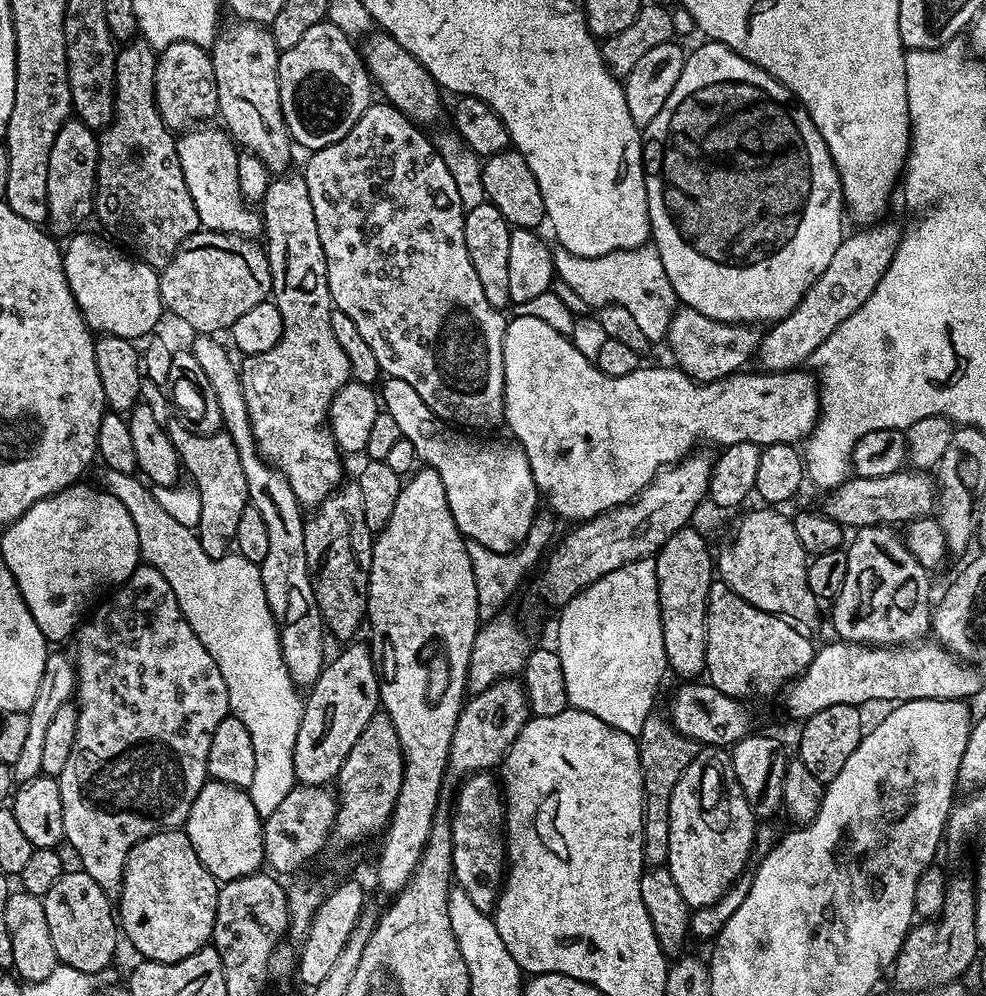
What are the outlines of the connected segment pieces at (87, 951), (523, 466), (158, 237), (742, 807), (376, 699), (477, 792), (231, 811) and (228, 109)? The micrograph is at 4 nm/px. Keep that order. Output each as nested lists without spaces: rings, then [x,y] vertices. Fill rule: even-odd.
[[[66,870],[62,874],[62,878],[58,878],[58,883],[51,888],[50,894],[46,894],[42,899],[44,901],[44,909],[46,910],[46,923],[50,926],[50,938],[54,942],[54,950],[56,951],[56,958],[59,963],[65,964],[66,966],[74,966],[74,970],[82,970],[83,972],[87,972],[89,974],[97,974],[96,972],[100,972],[104,967],[107,966],[108,963],[111,962],[112,959],[116,956],[116,932],[118,936],[118,916],[114,911],[114,904],[110,901],[109,893],[106,893],[102,890],[102,886],[98,886],[98,882],[94,882],[94,878],[90,878],[90,874],[86,874],[83,870],[75,870],[76,872],[72,872],[72,870]]]
[[[390,376],[383,384],[383,411],[388,412],[394,422],[398,422],[401,437],[416,447],[417,461],[433,468],[438,478],[442,478],[442,486],[446,486],[446,502],[450,506],[450,514],[454,514],[457,524],[462,526],[465,537],[484,544],[492,551],[515,553],[527,538],[532,519],[535,518],[542,500],[539,490],[536,489],[530,462],[520,445],[511,439],[479,440],[476,437],[479,435],[469,434],[449,424],[447,420],[441,420],[438,414],[434,414],[434,410],[430,410],[430,406],[426,406],[426,402],[422,402],[422,398],[418,398],[414,386],[410,386],[410,382],[402,382],[402,378]]]
[[[133,38],[119,45],[114,66],[116,99],[112,101],[112,122],[98,136],[94,216],[100,219],[105,228],[103,231],[113,232],[108,234],[125,249],[131,250],[152,268],[162,270],[172,261],[185,238],[200,228],[200,219],[198,210],[194,210],[194,198],[190,198],[190,190],[186,190],[186,178],[178,162],[177,137],[164,125],[160,107],[156,105],[157,59],[157,49],[143,38]]]
[[[701,747],[694,762],[686,766],[686,774],[678,778],[678,786],[674,786],[674,795],[670,797],[670,854],[666,867],[689,909],[705,908],[718,902],[745,875],[744,867],[756,848],[757,827],[758,818],[746,802],[742,786],[738,786],[731,755],[722,748]]]
[[[349,643],[336,657],[329,659],[320,677],[307,689],[302,722],[294,742],[294,770],[302,784],[328,786],[339,777],[346,754],[358,742],[358,734],[366,730],[366,722],[381,707],[381,677],[376,677],[372,652],[364,644]]]
[[[477,772],[463,781],[452,817],[452,875],[478,910],[495,913],[506,879],[506,805],[502,788],[492,774]]]
[[[211,778],[205,780],[198,798],[194,798],[194,806],[190,806],[186,831],[202,866],[206,866],[206,870],[217,882],[249,876],[251,872],[261,871],[265,863],[264,820],[258,814],[258,810],[254,810],[254,802],[250,802],[245,789],[235,788],[226,782],[218,782]]]
[[[232,22],[229,28],[221,27],[216,42],[210,49],[218,86],[218,116],[219,119],[224,119],[223,127],[241,149],[255,154],[273,174],[283,173],[289,167],[287,164],[292,160],[292,148],[294,149],[294,141],[288,134],[288,127],[282,114],[282,102],[278,90],[276,71],[280,54],[281,49],[276,47],[271,31],[265,25],[247,22]]]

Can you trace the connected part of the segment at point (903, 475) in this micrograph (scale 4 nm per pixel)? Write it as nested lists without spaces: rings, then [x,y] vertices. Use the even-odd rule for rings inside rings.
[[[901,470],[886,474],[886,478],[862,478],[853,475],[824,500],[822,511],[845,529],[900,526],[905,522],[923,520],[936,508],[936,481],[924,470]]]

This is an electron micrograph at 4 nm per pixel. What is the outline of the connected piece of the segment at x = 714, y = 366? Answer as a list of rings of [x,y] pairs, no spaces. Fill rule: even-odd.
[[[687,306],[677,307],[672,313],[666,344],[672,347],[672,356],[681,372],[697,384],[713,384],[727,376],[735,376],[745,367],[748,359],[760,351],[761,329],[752,324],[731,324],[715,320]]]

